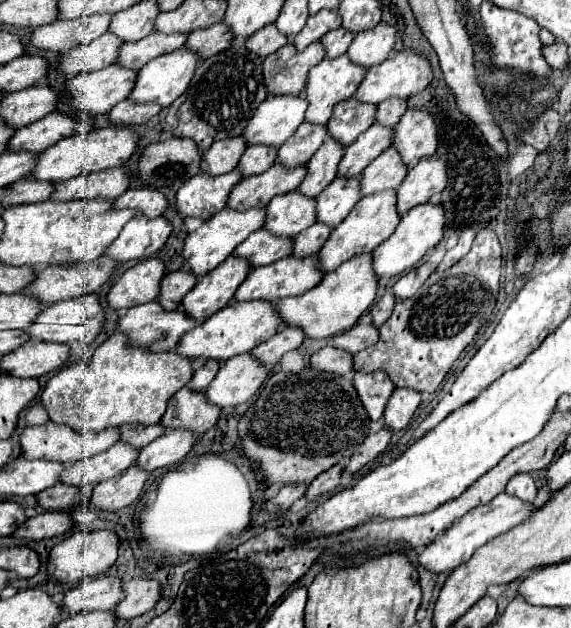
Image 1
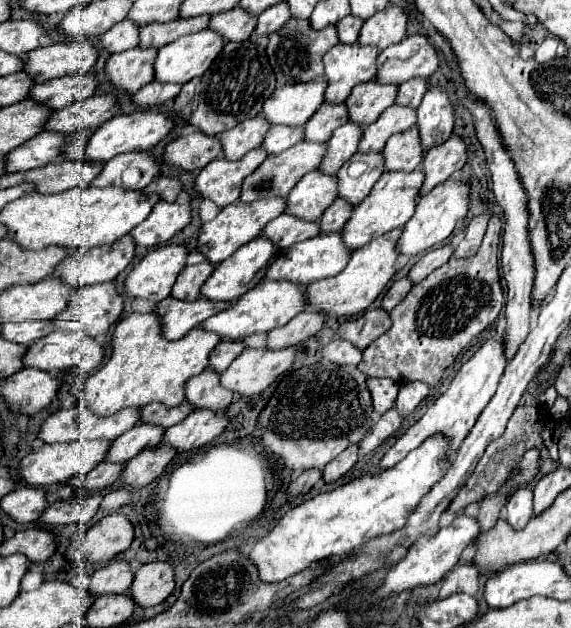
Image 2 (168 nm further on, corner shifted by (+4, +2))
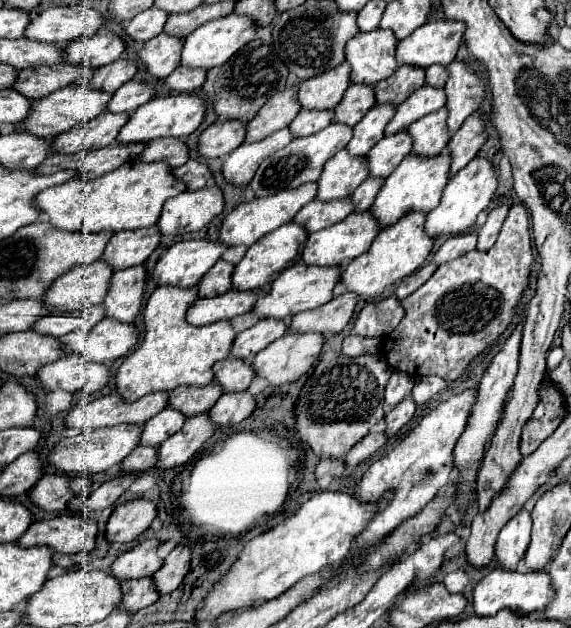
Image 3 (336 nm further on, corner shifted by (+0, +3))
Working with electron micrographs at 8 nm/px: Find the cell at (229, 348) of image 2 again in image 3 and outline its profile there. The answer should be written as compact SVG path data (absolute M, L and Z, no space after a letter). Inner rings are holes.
M274 318L258 320L252 328L244 330L236 336L230 358L250 362L260 350L264 350L268 344L272 344L274 340L278 340L284 334L286 334L286 322L278 322Z

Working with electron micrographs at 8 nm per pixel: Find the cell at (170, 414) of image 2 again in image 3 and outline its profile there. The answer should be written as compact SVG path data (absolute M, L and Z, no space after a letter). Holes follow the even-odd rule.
M216 382L204 386L204 388L190 388L190 390L172 390L168 394L168 408L174 408L178 412L182 412L186 418L200 414L200 412L208 412L210 406L214 406L214 402L222 396L222 390Z

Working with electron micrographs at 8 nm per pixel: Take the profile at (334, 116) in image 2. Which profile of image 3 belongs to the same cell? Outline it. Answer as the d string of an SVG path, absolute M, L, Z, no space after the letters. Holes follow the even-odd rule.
M350 84L348 90L344 92L342 102L332 110L334 112L332 122L344 124L344 126L354 126L366 114L366 110L370 110L372 106L374 106L374 88Z

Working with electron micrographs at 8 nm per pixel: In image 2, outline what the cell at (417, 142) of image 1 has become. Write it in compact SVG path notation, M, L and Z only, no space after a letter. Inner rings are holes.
M436 85L428 89L418 107L418 127L422 145L426 149L446 141L454 129L454 105L450 103L446 91Z

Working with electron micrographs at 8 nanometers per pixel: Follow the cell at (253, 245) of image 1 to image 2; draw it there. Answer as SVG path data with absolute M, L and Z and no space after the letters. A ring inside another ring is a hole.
M282 213L280 217L272 219L264 231L262 231L262 237L268 237L272 243L276 243L280 249L286 249L298 241L304 241L304 239L310 239L310 237L316 237L320 233L320 223L314 221L314 223L306 223L302 219L294 219L292 215L286 215Z

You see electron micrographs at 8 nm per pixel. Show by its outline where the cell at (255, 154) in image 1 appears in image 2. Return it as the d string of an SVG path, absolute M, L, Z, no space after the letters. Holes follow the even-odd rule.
M272 125L262 143L262 149L266 149L270 155L282 153L302 139L304 139L304 127L274 127Z

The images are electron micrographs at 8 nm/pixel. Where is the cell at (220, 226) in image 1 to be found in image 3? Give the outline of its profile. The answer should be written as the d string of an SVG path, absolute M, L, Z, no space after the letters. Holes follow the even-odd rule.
M310 182L306 186L298 186L294 190L282 190L278 194L272 194L272 196L266 196L266 198L254 198L252 202L244 202L240 206L236 206L222 222L220 226L220 242L226 244L226 246L252 246L256 240L260 240L264 234L276 230L278 226L290 222L294 218L294 214L304 206L308 204L310 200L314 200L314 190L316 186Z

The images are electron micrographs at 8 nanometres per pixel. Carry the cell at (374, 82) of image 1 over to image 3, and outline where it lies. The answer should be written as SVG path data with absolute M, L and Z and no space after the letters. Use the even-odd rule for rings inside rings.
M432 20L400 40L396 46L396 62L416 68L428 68L432 64L448 66L462 44L464 24L454 20Z

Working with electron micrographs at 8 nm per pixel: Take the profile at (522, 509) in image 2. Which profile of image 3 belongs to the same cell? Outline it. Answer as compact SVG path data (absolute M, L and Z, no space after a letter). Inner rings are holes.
M518 510L518 514L502 528L496 542L496 558L504 570L516 570L520 556L526 552L530 542L530 512Z

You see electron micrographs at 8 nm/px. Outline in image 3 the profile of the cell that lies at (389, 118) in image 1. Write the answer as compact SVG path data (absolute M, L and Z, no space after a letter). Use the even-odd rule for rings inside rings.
M430 66L426 68L426 84L432 88L442 88L446 82L444 66Z

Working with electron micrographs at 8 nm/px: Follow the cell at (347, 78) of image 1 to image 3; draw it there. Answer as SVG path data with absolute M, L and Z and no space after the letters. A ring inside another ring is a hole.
M372 30L368 34L358 32L346 44L346 62L350 64L350 82L372 86L378 80L388 78L398 64L394 62L394 46L398 40L388 30Z

